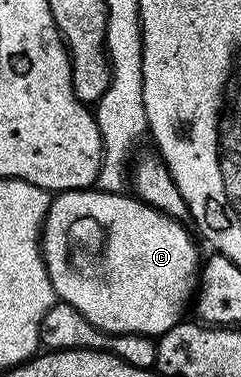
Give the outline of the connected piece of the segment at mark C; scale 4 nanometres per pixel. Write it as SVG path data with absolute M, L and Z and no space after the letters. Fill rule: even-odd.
M86 188L58 193L49 203L40 241L54 295L71 304L92 326L109 334L165 334L182 321L181 313L188 302L190 305L199 277L194 235L181 226L184 225L178 219L169 218L125 192L108 194L105 190Z

